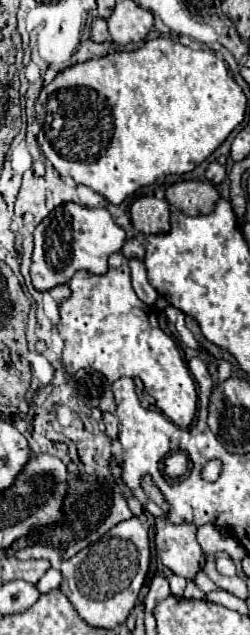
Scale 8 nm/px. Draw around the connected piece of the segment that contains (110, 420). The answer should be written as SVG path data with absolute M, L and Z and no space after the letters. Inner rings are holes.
M103 412L103 422L105 422L105 434L109 438L117 438L117 432L119 432L119 420L115 414L111 412Z

